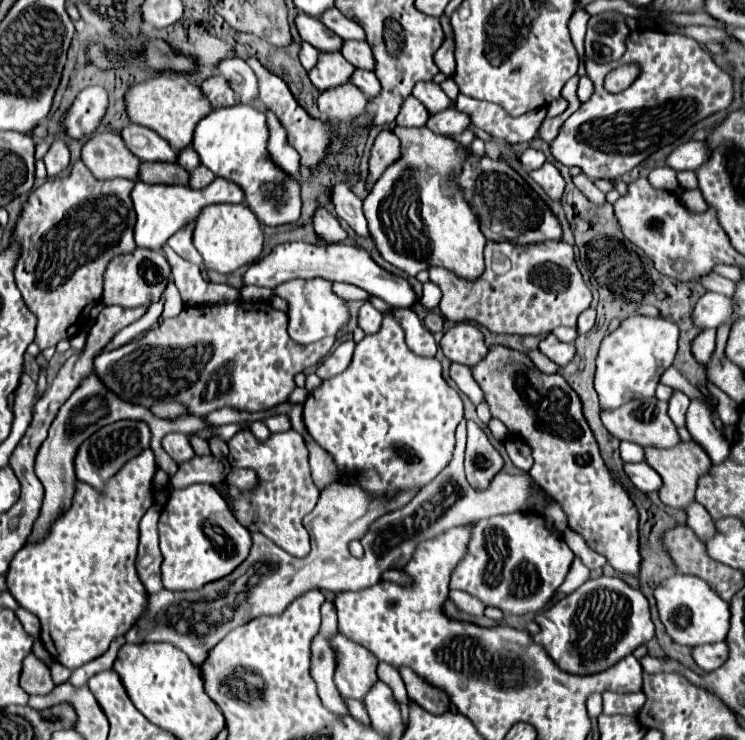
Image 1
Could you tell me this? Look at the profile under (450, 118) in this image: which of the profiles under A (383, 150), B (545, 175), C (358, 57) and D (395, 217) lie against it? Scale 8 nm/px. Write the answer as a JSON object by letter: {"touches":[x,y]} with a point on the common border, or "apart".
{"A":"apart","B":"apart","C":"apart","D":{"touches":[435,132]}}

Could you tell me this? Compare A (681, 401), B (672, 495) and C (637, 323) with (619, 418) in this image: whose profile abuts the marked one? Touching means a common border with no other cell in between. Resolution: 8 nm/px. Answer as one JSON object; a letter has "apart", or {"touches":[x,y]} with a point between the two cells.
{"A":{"touches":[668,415]},"B":{"touches":[662,448]},"C":{"touches":[627,403]}}

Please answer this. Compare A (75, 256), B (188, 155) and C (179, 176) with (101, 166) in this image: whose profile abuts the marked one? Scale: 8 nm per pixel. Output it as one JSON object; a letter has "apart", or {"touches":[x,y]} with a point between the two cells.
{"A":{"touches":[104,179]},"B":"apart","C":{"touches":[139,170]}}

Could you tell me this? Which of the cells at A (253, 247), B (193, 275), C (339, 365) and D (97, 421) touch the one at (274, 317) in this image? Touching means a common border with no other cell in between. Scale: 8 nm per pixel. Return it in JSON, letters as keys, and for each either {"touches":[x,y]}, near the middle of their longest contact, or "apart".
{"A":"apart","B":{"touches":[212,305]},"C":{"touches":[323,360]},"D":{"touches":[116,395]}}

